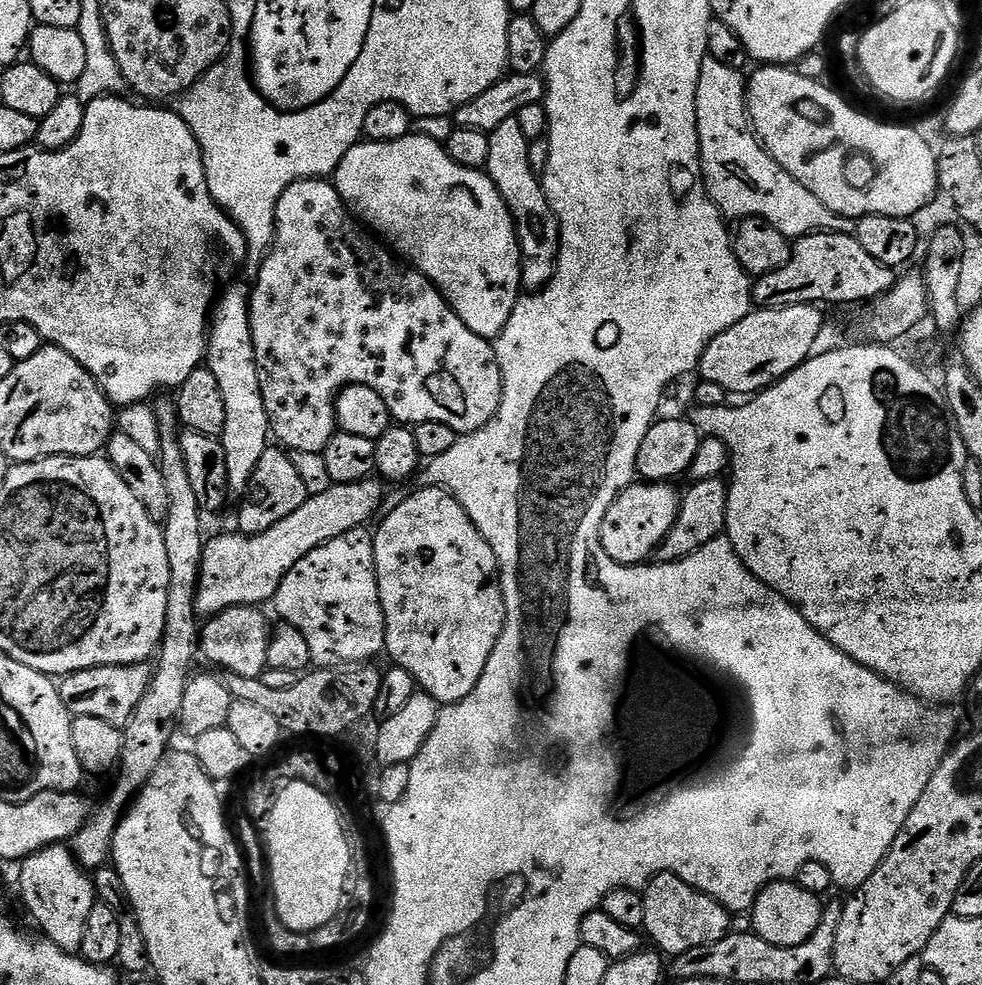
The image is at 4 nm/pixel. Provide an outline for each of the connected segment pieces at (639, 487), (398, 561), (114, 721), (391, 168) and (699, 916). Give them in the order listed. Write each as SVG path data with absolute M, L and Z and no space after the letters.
M633 482L621 492L620 497L610 506L610 510L606 510L606 518L602 518L600 527L600 541L602 550L606 550L606 554L610 554L614 562L629 566L643 564L664 542L678 518L682 497L681 493L676 493L672 487L673 485L668 482Z
M420 486L417 489L417 492L410 493L397 508L389 510L388 517L381 522L380 529L375 529L372 537L378 594L384 611L384 647L386 656L392 659L391 663L395 667L409 672L423 691L432 695L440 706L447 706L457 704L459 700L465 700L478 686L478 682L486 670L486 662L490 662L490 654L504 629L506 606L504 605L504 592L500 588L500 564L496 561L496 555L490 542L486 542L486 538L482 538L478 526L474 526L474 522L466 514L464 507L445 488Z
M147 663L78 670L59 681L60 697L72 717L102 718L102 722L110 722L110 726L122 730L130 722L138 702L142 702L152 681L152 673L153 669Z
M409 134L406 138L398 138L398 142L369 140L346 150L346 158L342 158L342 162L336 167L334 183L342 202L353 216L363 221L377 237L387 241L411 267L422 273L430 283L435 284L436 289L444 295L446 303L454 310L454 314L458 314L458 318L462 318L462 322L466 322L466 326L470 326L470 330L474 330L474 334L478 334L484 340L495 341L496 337L500 335L500 331L506 326L506 322L510 322L510 314L514 314L514 306L520 301L522 270L520 269L520 243L516 237L516 223L513 222L502 194L498 194L496 184L488 177L487 171L458 166L458 162L454 162L454 158L450 158L445 145L438 143L434 138Z
M672 872L658 873L643 889L642 895L646 906L643 931L646 936L648 932L649 938L657 944L653 945L669 957L686 954L686 950L698 950L698 946L710 946L727 936L733 927L728 909Z

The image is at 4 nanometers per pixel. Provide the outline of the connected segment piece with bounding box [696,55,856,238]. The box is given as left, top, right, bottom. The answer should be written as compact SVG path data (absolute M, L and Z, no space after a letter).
M707 55L702 62L702 70L698 78L698 94L696 95L696 121L698 122L698 138L700 139L700 169L704 175L704 185L716 208L725 218L739 222L746 216L756 216L773 224L786 237L799 238L812 232L837 232L853 235L856 220L850 216L840 216L830 210L802 182L798 182L766 151L756 133L750 127L748 119L748 85L746 76L739 68L722 66L718 58Z

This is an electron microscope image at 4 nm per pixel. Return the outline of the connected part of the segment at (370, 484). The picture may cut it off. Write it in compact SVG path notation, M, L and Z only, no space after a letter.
M369 478L350 482L349 484L329 483L328 488L324 488L320 493L309 495L308 500L299 508L290 514L290 518L282 518L270 530L266 530L261 536L245 536L235 534L236 536L216 536L207 541L204 546L204 557L200 563L200 585L196 587L196 610L201 617L211 618L228 608L237 608L243 604L253 606L264 606L275 597L278 586L282 578L306 554L310 554L318 546L330 542L334 538L342 538L342 534L350 534L350 530L363 528L369 522L368 519L380 508L380 503L384 500L385 485L379 479Z

